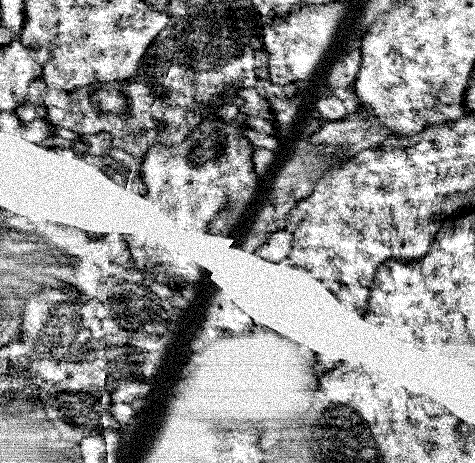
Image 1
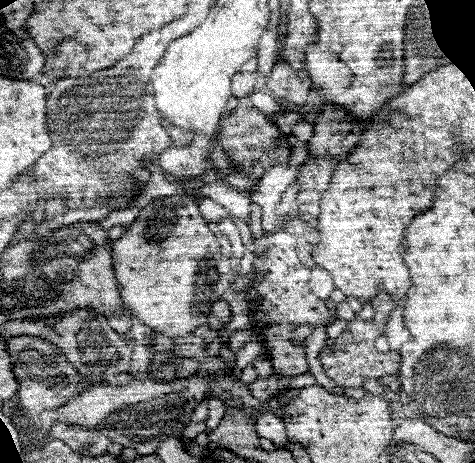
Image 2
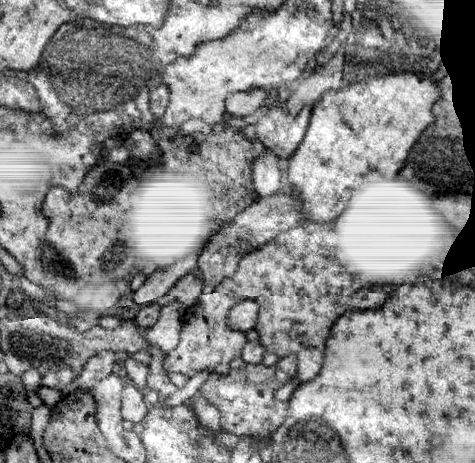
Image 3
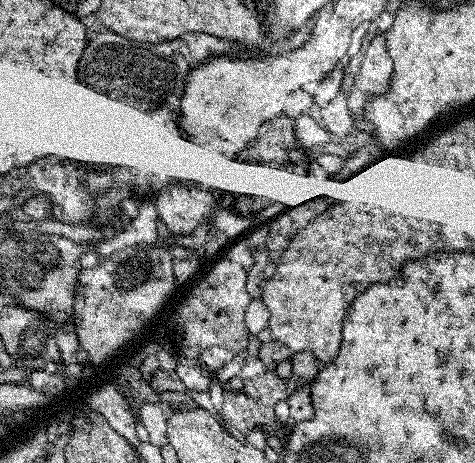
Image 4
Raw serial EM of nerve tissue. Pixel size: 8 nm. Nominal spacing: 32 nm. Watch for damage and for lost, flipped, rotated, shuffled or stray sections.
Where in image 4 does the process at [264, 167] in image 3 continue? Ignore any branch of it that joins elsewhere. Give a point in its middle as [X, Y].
[332, 163]

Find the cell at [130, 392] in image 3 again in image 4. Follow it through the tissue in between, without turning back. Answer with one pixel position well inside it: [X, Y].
[153, 417]

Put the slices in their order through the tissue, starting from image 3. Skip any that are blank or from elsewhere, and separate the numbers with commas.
3, 1, 2, 4

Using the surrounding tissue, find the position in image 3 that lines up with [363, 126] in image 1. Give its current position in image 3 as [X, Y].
[290, 203]

